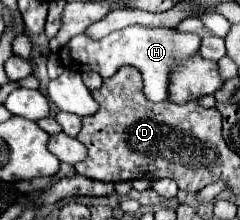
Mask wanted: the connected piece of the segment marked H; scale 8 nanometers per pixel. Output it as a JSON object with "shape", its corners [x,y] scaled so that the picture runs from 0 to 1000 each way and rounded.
{"shape":[[[550,109],[508,136],[475,136],[450,164],[417,182],[375,182],[358,155],[308,164],[275,218],[250,227],[250,273],[292,318],[400,318],[425,355],[475,345],[508,300],[542,291],[592,327],[600,364],[600,427],[625,464],[675,464],[708,436],[708,336],[733,300],[767,291],[783,264],[800,264],[833,218],[833,155],[817,145],[750,145],[733,127],[683,127],[683,118],[592,118]]]}

